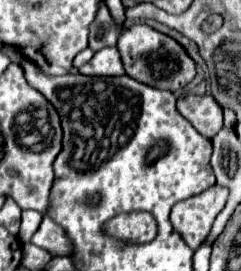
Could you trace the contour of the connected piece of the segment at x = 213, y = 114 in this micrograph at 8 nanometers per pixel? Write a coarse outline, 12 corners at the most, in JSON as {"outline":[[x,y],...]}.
{"outline":[[210,95],[178,99],[178,111],[206,139],[223,127]]}

